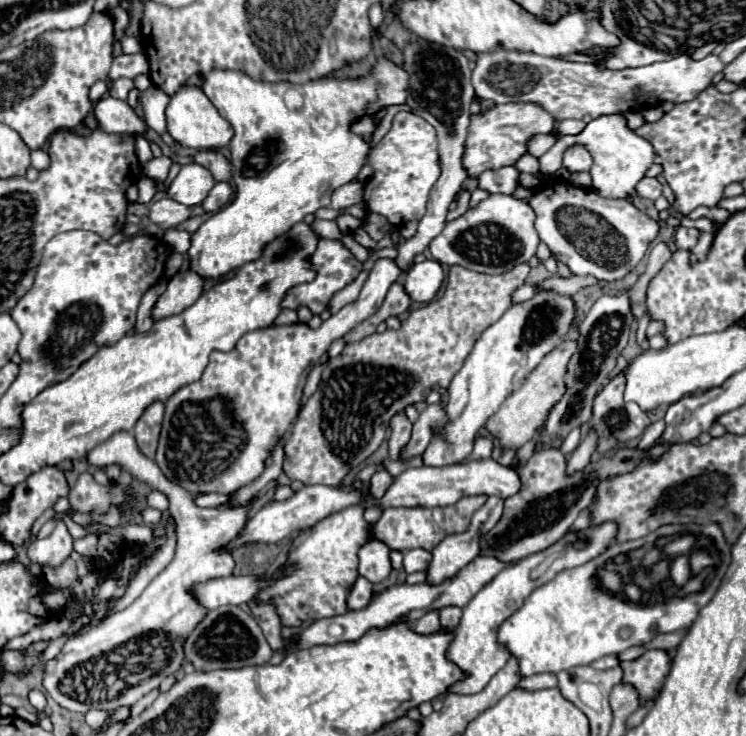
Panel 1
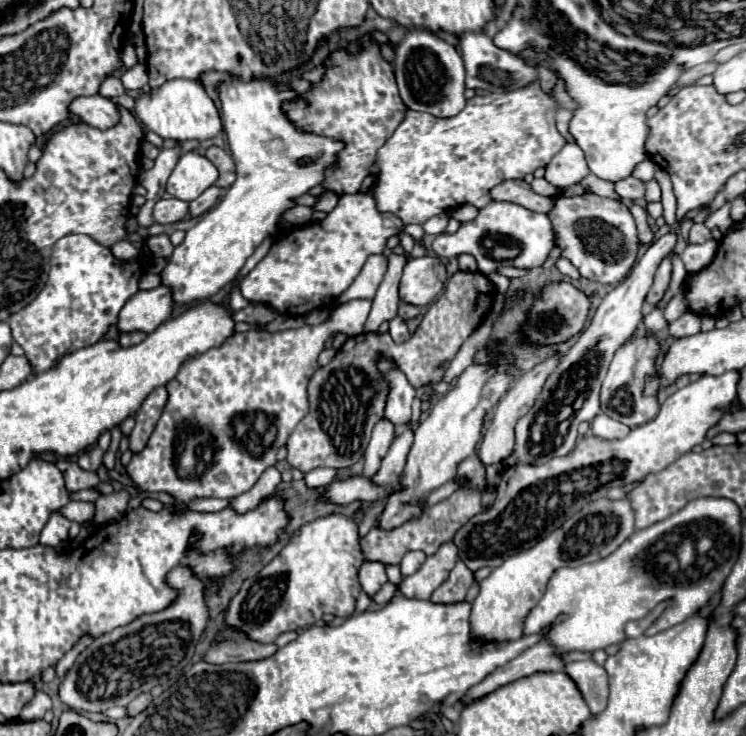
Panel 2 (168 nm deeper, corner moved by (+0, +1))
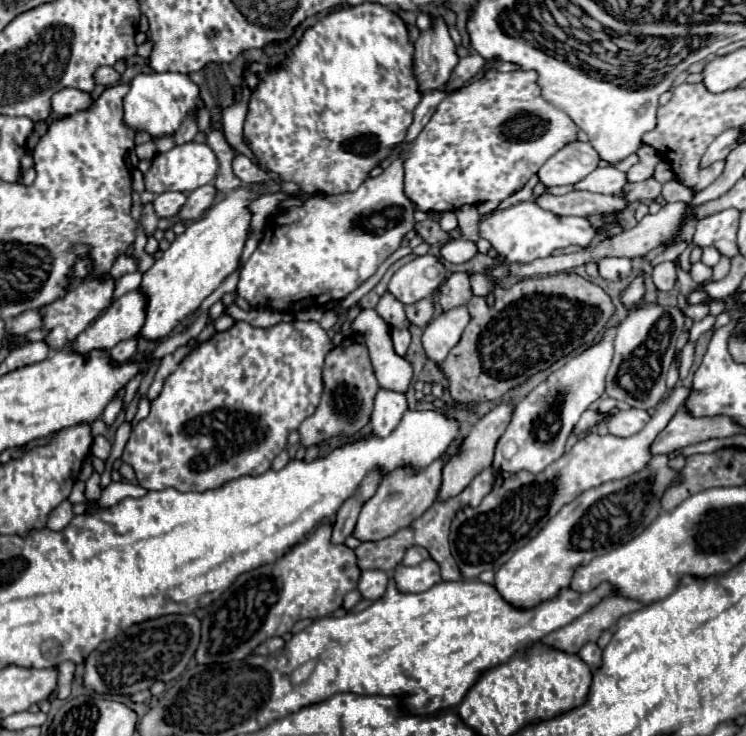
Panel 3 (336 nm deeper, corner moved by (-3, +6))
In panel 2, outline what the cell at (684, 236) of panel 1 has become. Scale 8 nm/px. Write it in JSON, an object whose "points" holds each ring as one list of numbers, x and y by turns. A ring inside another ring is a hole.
{"points":[[694,224,690,230,690,242,692,244,702,244,706,240,712,240,712,232,704,224]]}

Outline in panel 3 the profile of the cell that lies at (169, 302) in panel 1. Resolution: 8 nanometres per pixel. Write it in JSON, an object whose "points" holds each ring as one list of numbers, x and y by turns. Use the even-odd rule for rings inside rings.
{"points":[[141,289,125,293,77,337,75,349,79,353,89,353,91,349,109,351,119,341,137,337,145,325,145,307,147,299]]}

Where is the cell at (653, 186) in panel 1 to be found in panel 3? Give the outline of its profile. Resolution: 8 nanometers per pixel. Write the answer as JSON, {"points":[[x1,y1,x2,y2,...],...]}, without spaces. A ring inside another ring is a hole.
{"points":[[597,167,593,173,589,173,583,181,575,185,575,189,585,189,593,193,605,193,605,195,619,195,625,189,625,173,615,167]]}

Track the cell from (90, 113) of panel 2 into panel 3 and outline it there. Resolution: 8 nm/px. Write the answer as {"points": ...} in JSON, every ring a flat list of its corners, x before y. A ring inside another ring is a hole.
{"points":[[61,89,59,93,53,95,51,99,53,105,53,113,55,115,73,115,77,111,83,111,85,107,93,105,93,97,85,91,77,91,77,89]]}

